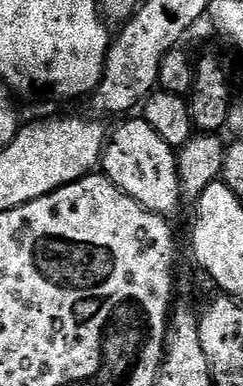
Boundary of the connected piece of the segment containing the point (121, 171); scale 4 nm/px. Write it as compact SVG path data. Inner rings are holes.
M144 117L129 119L123 120L124 123L111 132L100 164L102 173L142 207L158 215L173 216L172 213L182 205L177 152L148 125Z

